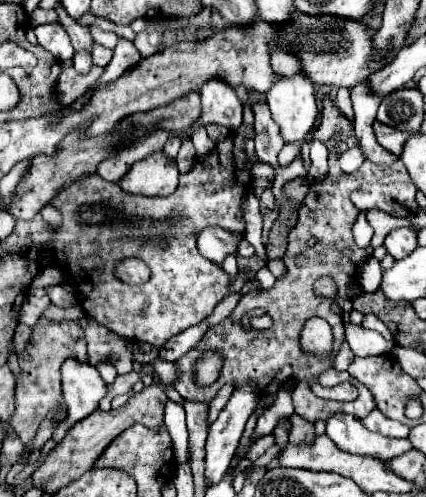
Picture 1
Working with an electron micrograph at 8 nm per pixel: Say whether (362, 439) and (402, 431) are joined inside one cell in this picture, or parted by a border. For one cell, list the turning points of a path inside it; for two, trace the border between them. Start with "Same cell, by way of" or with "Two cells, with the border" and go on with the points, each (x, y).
Two cells, with the border (360, 419), (363, 425), (368, 430), (389, 437), (408, 439)

